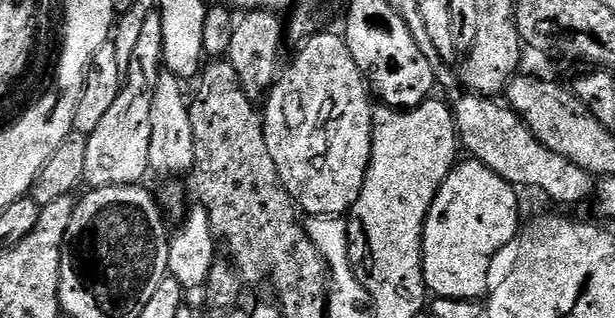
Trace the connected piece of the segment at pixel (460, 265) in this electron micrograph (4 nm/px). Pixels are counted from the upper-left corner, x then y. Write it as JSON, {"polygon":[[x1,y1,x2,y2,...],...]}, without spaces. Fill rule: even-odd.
{"polygon":[[477,160,459,161,455,165,452,173,444,180,444,184,440,188,440,192,434,198,432,208,426,217,426,223,422,229,422,267,424,268,424,280,426,281,427,291,434,298,468,298,471,300,481,299,487,293,490,282,490,261,505,248,506,245,513,243,520,233,520,222,518,226,518,194,519,191,513,185,510,185,499,175,492,170,492,168,485,166,482,162]]}

